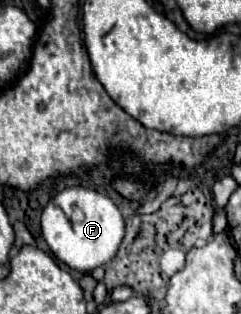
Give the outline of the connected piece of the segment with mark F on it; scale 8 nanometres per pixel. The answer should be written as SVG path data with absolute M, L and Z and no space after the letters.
M72 186L58 192L42 212L42 236L52 254L68 268L78 272L92 272L98 266L108 264L124 238L124 218L118 206L96 190L84 186Z

